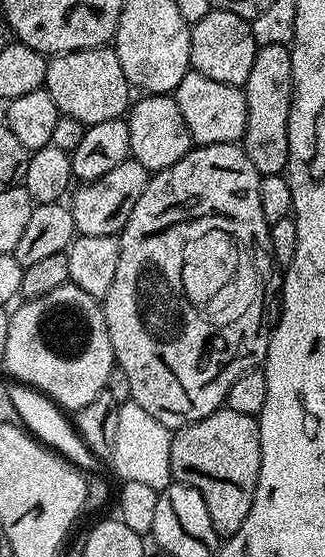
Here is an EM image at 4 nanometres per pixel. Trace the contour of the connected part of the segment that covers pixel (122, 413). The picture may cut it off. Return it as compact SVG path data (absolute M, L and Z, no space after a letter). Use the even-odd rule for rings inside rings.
M125 401L117 411L117 439L113 443L113 455L109 465L115 468L120 482L132 481L145 483L148 487L161 490L172 484L171 464L169 463L169 447L171 446L172 430L165 428L145 407L136 401Z

